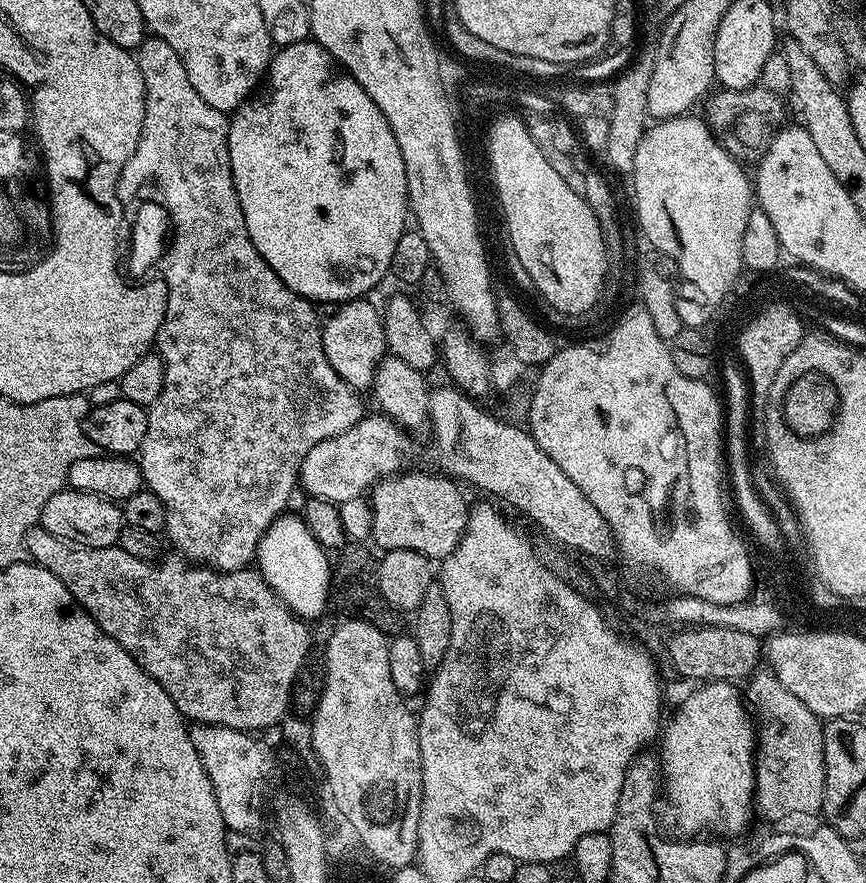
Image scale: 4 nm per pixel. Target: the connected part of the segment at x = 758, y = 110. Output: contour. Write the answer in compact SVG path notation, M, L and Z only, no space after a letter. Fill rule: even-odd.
M759 86L746 90L720 88L707 97L706 123L720 141L720 145L735 160L756 162L763 156L764 151L770 146L770 142L785 123L784 103L785 101L781 97Z

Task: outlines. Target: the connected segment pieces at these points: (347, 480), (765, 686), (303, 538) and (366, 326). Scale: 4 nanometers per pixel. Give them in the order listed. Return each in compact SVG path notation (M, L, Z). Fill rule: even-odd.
M383 414L365 415L350 430L338 434L334 438L326 438L326 442L318 442L314 450L306 454L300 464L300 478L298 481L301 489L308 491L307 495L314 500L328 500L331 504L341 505L350 502L350 498L364 496L373 484L385 480L387 476L394 476L405 467L404 455L408 452L409 433L394 423L389 416Z
M760 670L747 681L746 700L754 709L756 723L756 795L755 807L764 815L764 820L777 832L785 832L797 838L808 836L821 827L824 811L823 728L820 717L814 715L810 706L794 698L782 682L770 670Z
M285 514L279 516L266 530L256 547L255 563L265 583L278 595L281 601L305 622L320 618L325 605L325 584L333 565L328 562L329 553L317 542L306 526L303 515Z
M361 298L341 304L329 320L323 321L320 333L322 346L326 350L326 358L330 358L330 366L334 366L337 374L345 380L351 388L357 390L371 389L376 368L380 365L388 352L384 317L379 307L371 304L371 299Z

